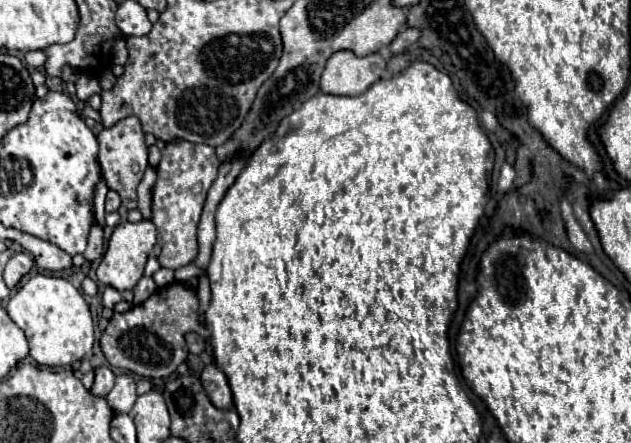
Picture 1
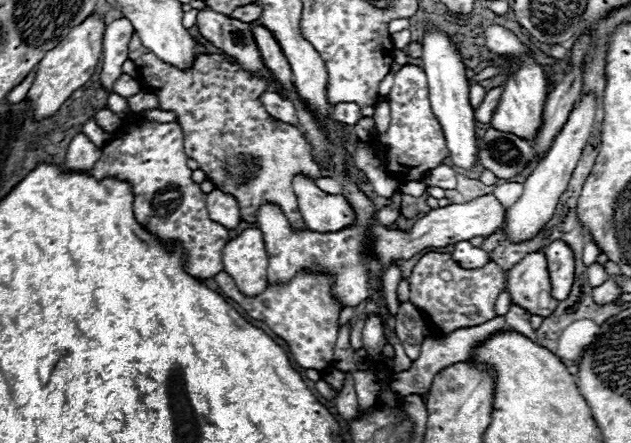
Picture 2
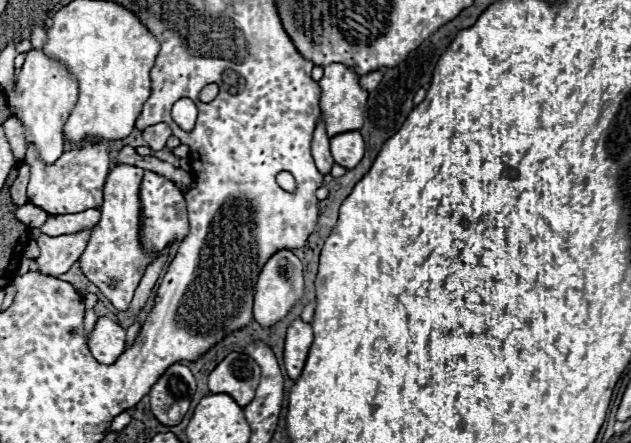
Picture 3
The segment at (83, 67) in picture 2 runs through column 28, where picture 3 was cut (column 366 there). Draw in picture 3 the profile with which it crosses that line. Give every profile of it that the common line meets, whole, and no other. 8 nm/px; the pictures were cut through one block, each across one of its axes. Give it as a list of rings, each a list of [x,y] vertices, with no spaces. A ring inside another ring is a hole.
[[[328,64],[324,68],[324,76],[320,80],[320,90],[322,90],[320,108],[322,108],[324,120],[326,120],[328,136],[336,136],[340,132],[362,128],[368,92],[360,86],[360,76],[354,72],[354,68],[344,66],[344,64]]]

